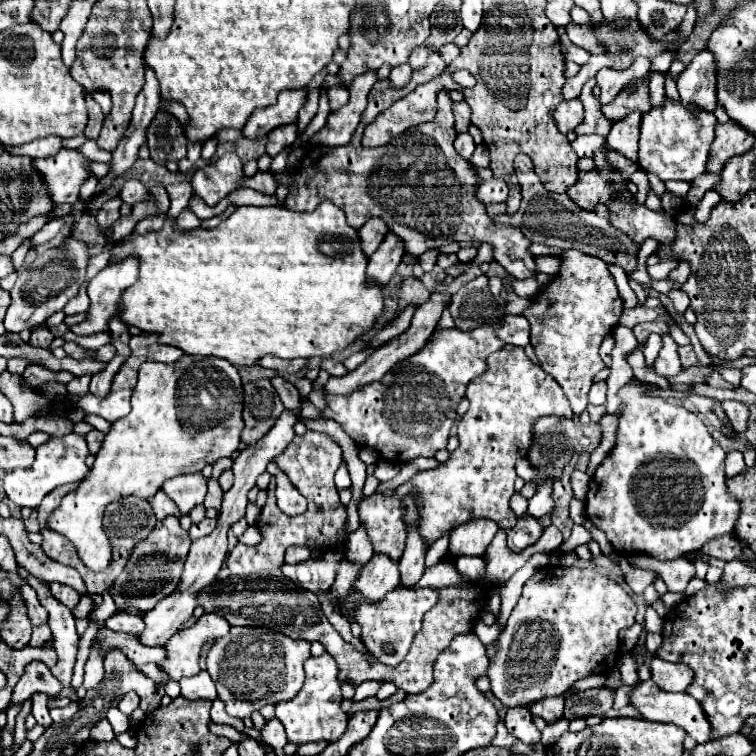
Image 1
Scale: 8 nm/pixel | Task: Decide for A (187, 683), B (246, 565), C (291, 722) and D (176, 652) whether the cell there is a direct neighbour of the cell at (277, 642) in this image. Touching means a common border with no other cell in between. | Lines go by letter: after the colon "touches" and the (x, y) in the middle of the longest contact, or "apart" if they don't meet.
A: touches (213, 682)
B: apart
C: touches (300, 686)
D: touches (224, 634)

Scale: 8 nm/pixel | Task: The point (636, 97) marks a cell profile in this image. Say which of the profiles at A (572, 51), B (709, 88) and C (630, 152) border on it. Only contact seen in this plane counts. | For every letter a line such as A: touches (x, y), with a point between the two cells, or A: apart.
A: apart
B: apart
C: touches (627, 115)

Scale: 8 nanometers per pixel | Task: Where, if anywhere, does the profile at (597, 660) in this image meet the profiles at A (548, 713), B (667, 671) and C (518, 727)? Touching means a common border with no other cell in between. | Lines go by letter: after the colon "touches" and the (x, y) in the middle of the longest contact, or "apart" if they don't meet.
A: touches (546, 698)
B: apart
C: touches (520, 707)

